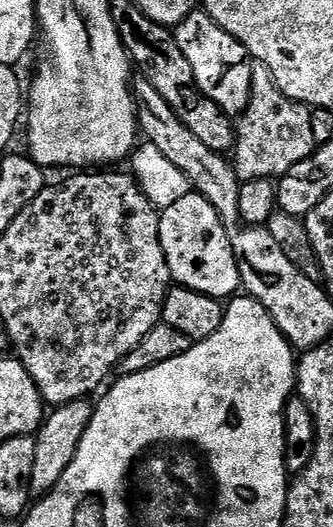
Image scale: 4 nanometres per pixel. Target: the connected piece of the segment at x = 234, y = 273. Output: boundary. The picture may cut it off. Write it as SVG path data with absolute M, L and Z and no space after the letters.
M190 194L179 198L175 206L167 206L160 213L161 245L167 258L169 275L180 287L190 288L208 296L226 298L242 287L239 266L229 245L225 223L207 202L207 198Z

